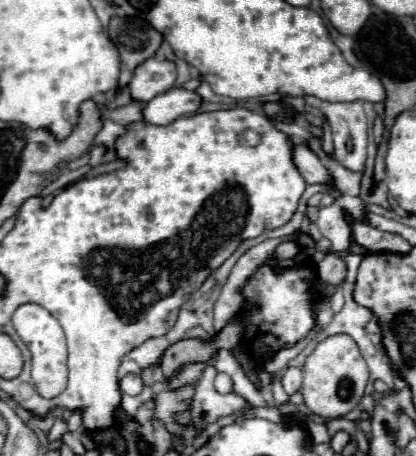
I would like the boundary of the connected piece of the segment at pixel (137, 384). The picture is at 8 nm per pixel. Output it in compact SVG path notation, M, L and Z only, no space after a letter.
M127 374L121 382L121 390L123 390L123 394L129 394L129 396L137 396L137 394L141 394L141 390L143 390L143 378L139 376L139 374Z

